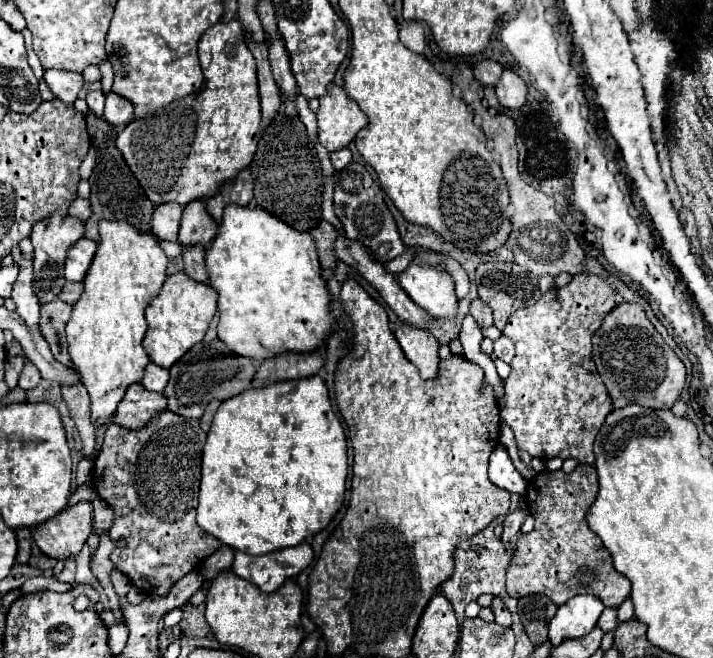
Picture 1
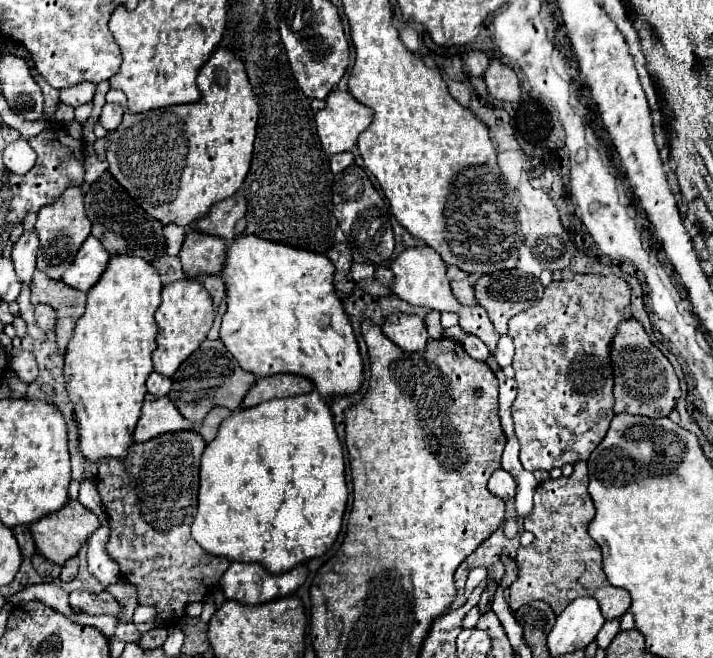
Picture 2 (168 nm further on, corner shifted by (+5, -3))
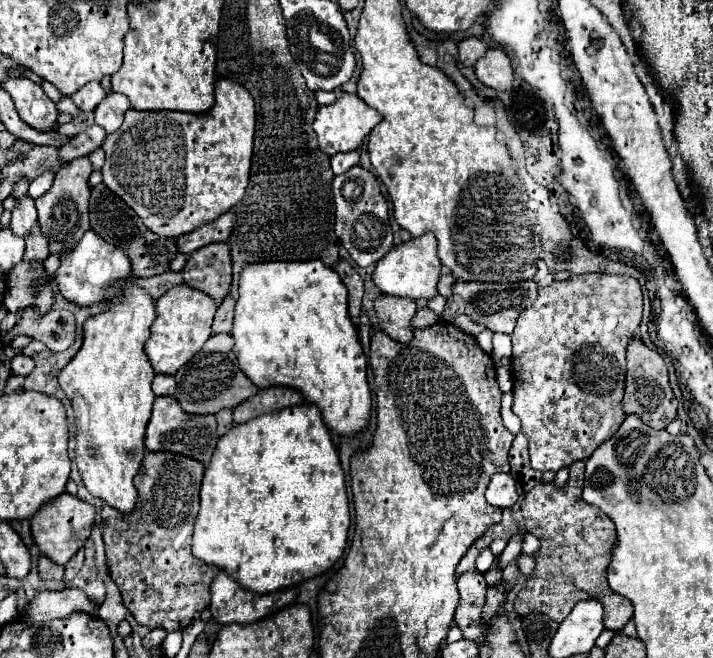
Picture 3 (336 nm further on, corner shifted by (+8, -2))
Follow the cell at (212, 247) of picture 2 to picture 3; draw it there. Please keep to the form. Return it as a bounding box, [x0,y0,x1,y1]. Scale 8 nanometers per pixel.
[183,242,231,304]

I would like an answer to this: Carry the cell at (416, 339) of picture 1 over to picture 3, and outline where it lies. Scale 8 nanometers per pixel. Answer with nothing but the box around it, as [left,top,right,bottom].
[375,294,417,344]

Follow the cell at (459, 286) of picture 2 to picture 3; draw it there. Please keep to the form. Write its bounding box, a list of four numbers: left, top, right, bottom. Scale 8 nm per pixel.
[437,272,455,298]

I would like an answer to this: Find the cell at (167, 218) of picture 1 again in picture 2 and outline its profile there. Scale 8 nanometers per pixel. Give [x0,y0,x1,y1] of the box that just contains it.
[164,223,186,255]

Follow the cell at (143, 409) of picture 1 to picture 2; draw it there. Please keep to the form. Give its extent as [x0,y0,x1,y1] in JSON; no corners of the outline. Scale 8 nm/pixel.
[134,393,196,441]

